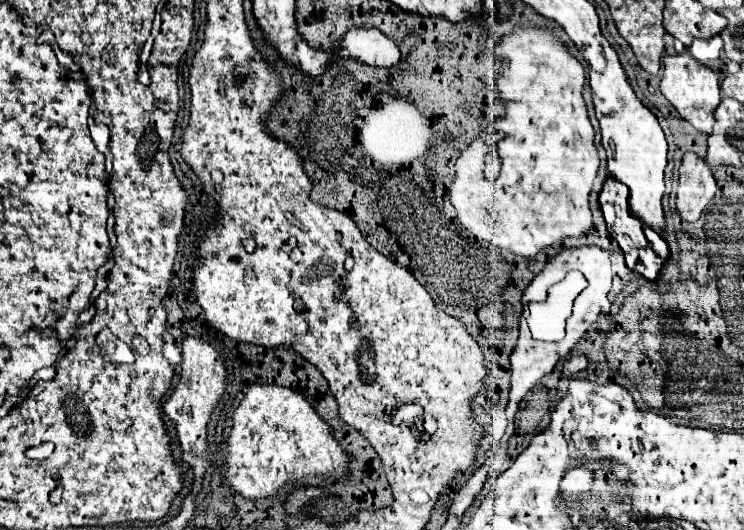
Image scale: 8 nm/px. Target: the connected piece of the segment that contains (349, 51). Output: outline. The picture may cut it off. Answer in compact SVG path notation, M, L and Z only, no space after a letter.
M369 26L351 28L345 34L341 48L343 48L341 54L347 56L347 60L355 60L375 68L391 68L401 58L397 44L391 42L377 28L369 28Z

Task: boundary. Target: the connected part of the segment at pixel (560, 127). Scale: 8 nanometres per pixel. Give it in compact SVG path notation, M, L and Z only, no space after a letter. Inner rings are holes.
M517 26L513 34L505 36L501 44L491 46L489 52L493 52L495 60L499 60L495 88L501 92L501 98L507 100L507 114L505 118L497 120L499 132L505 136L499 140L499 156L503 168L501 176L495 182L487 180L487 144L475 138L457 160L457 178L451 186L451 204L457 210L459 224L471 230L477 238L483 238L489 244L519 256L535 256L553 242L559 242L567 236L583 236L591 228L589 192L597 176L599 158L593 142L595 130L589 122L581 94L585 72L583 66L567 52L567 48L553 36L551 30L535 26Z

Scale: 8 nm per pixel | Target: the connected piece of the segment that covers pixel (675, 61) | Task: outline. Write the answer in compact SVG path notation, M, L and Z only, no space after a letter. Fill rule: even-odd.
M689 52L683 54L667 54L663 58L663 78L661 78L661 92L663 96L673 104L673 108L679 112L683 120L687 120L695 130L709 134L713 128L713 112L721 102L721 90L719 90L719 76L709 68L693 60Z

